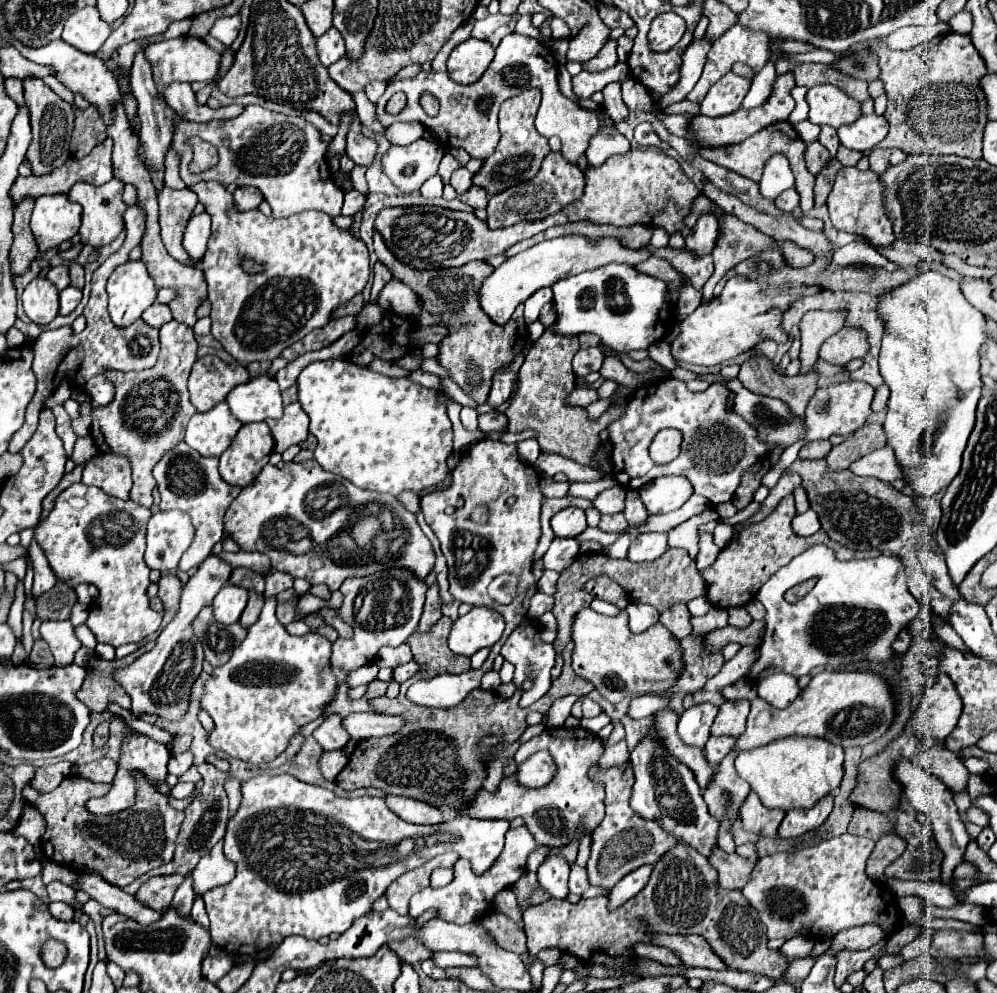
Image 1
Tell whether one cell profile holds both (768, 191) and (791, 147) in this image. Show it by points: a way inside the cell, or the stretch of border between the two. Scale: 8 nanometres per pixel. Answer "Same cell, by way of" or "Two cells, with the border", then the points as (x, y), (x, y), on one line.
Two cells, with the border (759, 183), (767, 160), (773, 154), (784, 154), (789, 159), (789, 164), (795, 177), (794, 187)

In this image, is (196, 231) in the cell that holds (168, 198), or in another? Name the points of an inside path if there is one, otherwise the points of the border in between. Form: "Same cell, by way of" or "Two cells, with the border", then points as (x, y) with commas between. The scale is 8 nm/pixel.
Two cells, with the border (193, 215), (184, 233), (183, 246), (191, 258), (200, 261)

